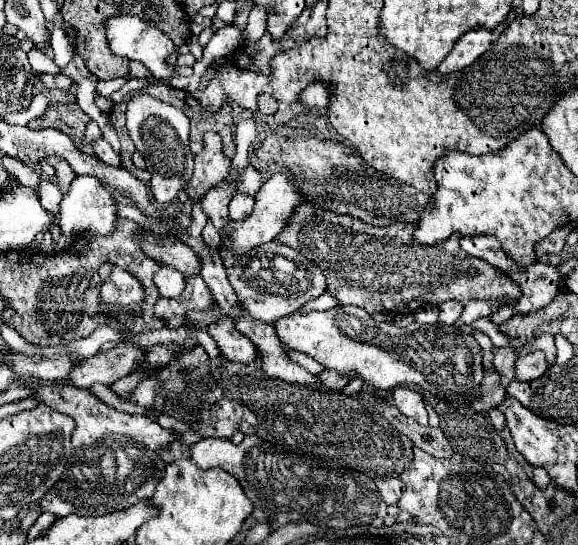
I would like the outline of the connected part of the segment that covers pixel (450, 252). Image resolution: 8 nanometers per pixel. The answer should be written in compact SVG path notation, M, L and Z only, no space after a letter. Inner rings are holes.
M304 206L294 214L288 230L278 236L280 244L264 244L250 250L244 258L236 258L236 262L234 258L224 260L224 266L232 288L248 302L250 310L256 310L256 318L264 322L268 322L268 296L278 296L278 282L312 280L314 268L326 274L328 294L338 298L340 304L360 306L368 314L414 314L422 306L436 306L446 300L466 304L470 300L496 300L502 296L520 298L520 286L512 278L492 270L492 266L480 266L480 258L464 254L456 236L436 246L422 246L414 242L412 232L414 226L404 222L374 228L350 216ZM468 268L474 268L476 274L470 276Z

